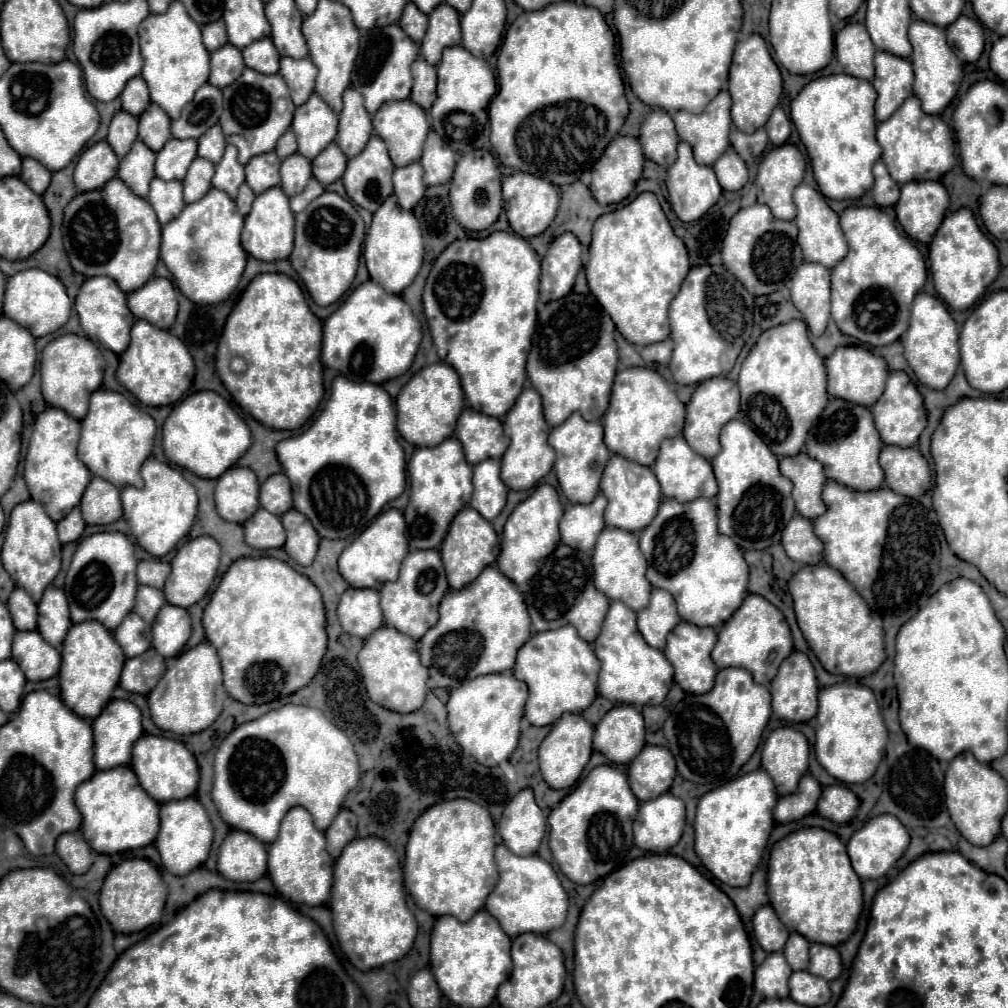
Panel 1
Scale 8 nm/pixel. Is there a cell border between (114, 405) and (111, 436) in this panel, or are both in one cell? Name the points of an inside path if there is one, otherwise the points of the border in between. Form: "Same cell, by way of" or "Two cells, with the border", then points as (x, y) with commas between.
Same cell, by way of (109, 421)

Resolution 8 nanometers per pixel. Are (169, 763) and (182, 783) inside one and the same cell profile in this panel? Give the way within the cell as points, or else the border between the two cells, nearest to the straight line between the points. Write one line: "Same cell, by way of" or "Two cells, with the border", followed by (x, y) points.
Same cell, by way of (178, 774)

